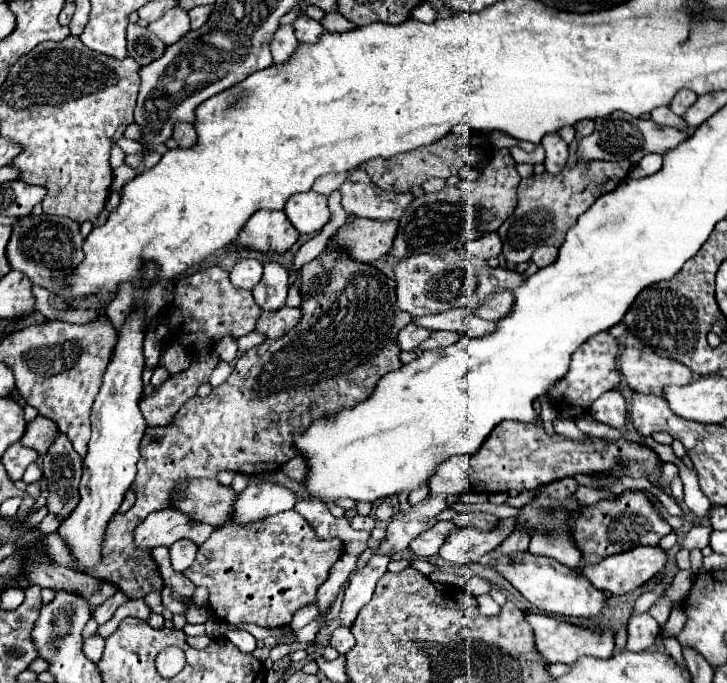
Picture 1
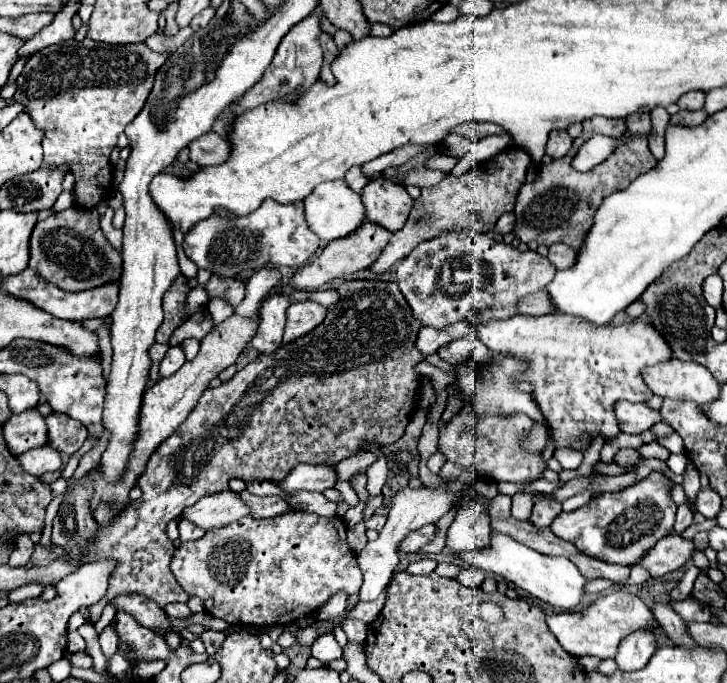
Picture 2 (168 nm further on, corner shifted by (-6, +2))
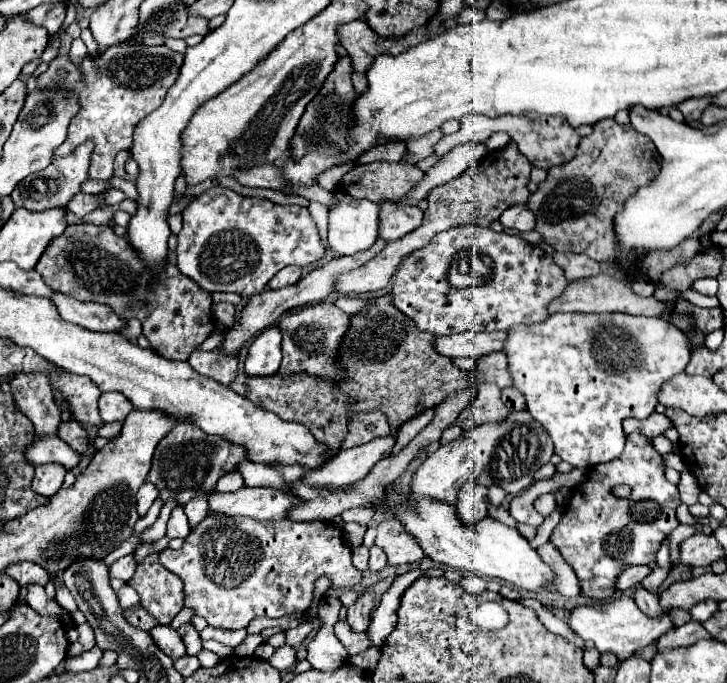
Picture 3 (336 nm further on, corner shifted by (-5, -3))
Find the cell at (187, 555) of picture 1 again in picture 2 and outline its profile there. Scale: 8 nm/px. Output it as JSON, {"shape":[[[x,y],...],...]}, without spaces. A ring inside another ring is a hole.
{"shape":[[[182,519],[180,521],[180,541],[194,541],[194,539],[200,539],[204,535],[204,529],[202,527],[196,527],[194,523],[188,523],[188,519]]]}

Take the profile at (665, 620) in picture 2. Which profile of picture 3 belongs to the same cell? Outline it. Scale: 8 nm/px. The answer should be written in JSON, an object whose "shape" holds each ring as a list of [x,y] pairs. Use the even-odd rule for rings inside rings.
{"shape":[[[639,588],[639,590],[635,592],[635,602],[637,602],[637,606],[639,606],[647,616],[651,616],[651,618],[661,618],[661,616],[665,614],[663,608],[661,608],[661,604],[659,604],[659,596],[647,592],[645,588]]]}

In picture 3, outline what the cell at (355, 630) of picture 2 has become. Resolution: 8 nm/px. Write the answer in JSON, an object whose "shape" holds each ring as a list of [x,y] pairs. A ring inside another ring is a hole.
{"shape":[[[359,594],[355,606],[351,606],[347,610],[347,622],[349,622],[353,632],[365,632],[367,630],[369,620],[371,620],[371,612],[375,606],[377,604],[373,600],[373,594]]]}

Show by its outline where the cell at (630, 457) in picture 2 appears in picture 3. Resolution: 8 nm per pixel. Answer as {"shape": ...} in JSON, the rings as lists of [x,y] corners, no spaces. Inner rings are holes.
{"shape":[[[627,436],[627,444],[625,444],[625,450],[621,452],[621,456],[607,464],[599,464],[599,466],[591,468],[587,482],[573,490],[569,506],[567,506],[561,522],[557,524],[557,528],[551,534],[551,544],[563,554],[567,564],[575,570],[575,574],[581,582],[581,594],[595,598],[595,600],[605,600],[615,594],[615,588],[613,588],[615,580],[625,568],[655,562],[655,554],[657,554],[661,542],[665,540],[665,536],[669,536],[679,526],[679,520],[675,516],[675,508],[679,506],[679,502],[681,500],[679,500],[677,486],[667,482],[665,464],[661,460],[661,454],[657,454],[653,450],[651,440],[645,436]],[[617,484],[631,486],[631,496],[627,500],[615,498],[611,494],[611,488]]]}

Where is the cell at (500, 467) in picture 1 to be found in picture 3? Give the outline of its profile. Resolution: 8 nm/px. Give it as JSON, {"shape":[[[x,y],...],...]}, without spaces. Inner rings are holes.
{"shape":[[[481,384],[477,398],[473,398],[469,408],[473,412],[473,420],[479,424],[501,422],[511,414],[511,410],[501,402],[501,390],[495,384]]]}

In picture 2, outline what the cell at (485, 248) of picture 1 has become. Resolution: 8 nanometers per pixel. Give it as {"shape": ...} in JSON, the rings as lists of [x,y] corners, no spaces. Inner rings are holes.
{"shape":[[[508,213],[508,215],[504,215],[504,217],[498,219],[498,223],[496,223],[496,227],[494,227],[494,233],[506,235],[506,233],[510,233],[512,229],[514,229],[514,213]]]}

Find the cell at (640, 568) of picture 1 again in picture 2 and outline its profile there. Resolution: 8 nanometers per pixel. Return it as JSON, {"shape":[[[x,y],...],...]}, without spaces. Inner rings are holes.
{"shape":[[[666,535],[650,549],[650,553],[640,561],[640,565],[646,567],[652,577],[662,577],[670,571],[684,567],[694,553],[696,545],[692,539],[684,539],[680,535]]]}

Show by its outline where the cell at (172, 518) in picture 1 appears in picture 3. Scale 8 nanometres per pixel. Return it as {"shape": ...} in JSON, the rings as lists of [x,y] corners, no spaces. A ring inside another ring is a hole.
{"shape":[[[247,488],[237,492],[213,492],[209,496],[209,512],[223,516],[247,516],[255,520],[281,520],[285,512],[299,500],[273,488]]]}

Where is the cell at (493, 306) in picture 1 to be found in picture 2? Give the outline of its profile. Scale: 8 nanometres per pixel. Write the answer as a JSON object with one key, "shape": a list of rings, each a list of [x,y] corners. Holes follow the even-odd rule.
{"shape":[[[538,291],[538,293],[532,293],[532,295],[524,297],[520,301],[518,309],[520,309],[522,315],[544,315],[544,313],[552,313],[554,311],[552,299],[548,299],[546,291]]]}

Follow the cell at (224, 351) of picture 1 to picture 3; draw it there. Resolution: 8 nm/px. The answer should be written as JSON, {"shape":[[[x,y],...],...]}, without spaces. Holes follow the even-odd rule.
{"shape":[[[287,266],[283,270],[279,270],[271,280],[269,280],[269,288],[283,288],[283,286],[289,286],[289,284],[295,284],[295,280],[299,280],[303,274],[301,268],[295,268],[295,266]]]}

